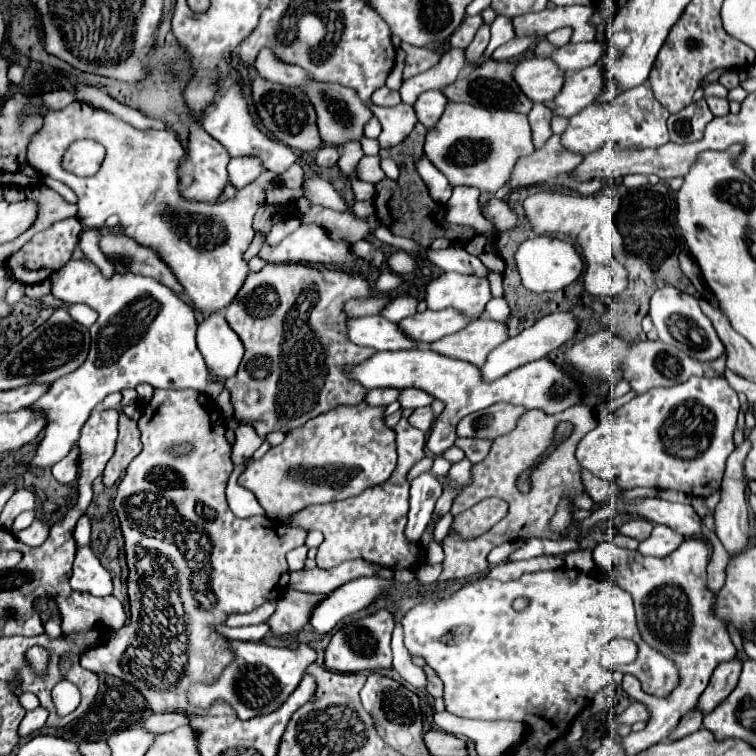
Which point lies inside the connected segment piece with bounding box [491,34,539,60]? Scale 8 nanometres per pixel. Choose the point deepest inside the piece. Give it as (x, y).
(517, 46)

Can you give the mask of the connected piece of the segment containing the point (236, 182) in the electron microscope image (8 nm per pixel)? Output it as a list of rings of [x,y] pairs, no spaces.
[[[231,158],[227,172],[229,172],[229,182],[235,188],[243,188],[265,170],[257,158]]]

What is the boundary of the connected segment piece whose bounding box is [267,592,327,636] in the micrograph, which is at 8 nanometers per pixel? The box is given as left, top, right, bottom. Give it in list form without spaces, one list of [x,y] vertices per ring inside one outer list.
[[[295,592],[295,594],[281,594],[277,598],[277,610],[267,620],[273,634],[297,634],[303,628],[309,626],[311,608],[319,604],[319,600],[325,600],[327,594],[307,594],[307,592]]]

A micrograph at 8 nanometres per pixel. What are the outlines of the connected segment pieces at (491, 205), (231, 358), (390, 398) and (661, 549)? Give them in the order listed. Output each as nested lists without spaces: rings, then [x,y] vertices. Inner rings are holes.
[[[491,196],[491,198],[487,200],[487,204],[483,206],[483,214],[485,214],[485,218],[489,218],[489,220],[495,224],[495,228],[497,228],[499,232],[511,230],[511,228],[517,224],[517,216],[515,216],[513,210],[507,206],[507,202],[503,202],[503,200],[495,198],[495,196]]]
[[[223,312],[203,318],[197,326],[197,346],[203,352],[207,366],[223,382],[237,372],[243,358],[243,344],[227,324]]]
[[[379,388],[379,390],[369,390],[365,394],[365,402],[373,404],[373,406],[387,406],[391,402],[395,402],[399,396],[399,390],[393,388]]]
[[[655,526],[651,536],[647,540],[643,540],[639,544],[639,552],[645,556],[657,556],[663,558],[667,554],[671,554],[675,548],[679,548],[679,544],[683,542],[683,536],[677,536],[675,530],[667,528],[667,526]]]

